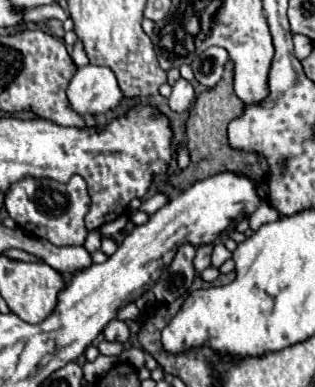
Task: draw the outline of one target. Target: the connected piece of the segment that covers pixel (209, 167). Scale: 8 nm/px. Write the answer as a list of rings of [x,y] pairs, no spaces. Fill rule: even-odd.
[[[227,61],[221,81],[213,89],[203,91],[197,97],[195,105],[191,107],[191,113],[187,119],[187,147],[189,147],[189,155],[191,155],[191,165],[185,171],[179,171],[177,175],[171,177],[171,183],[175,187],[185,189],[191,183],[205,179],[209,175],[215,175],[219,171],[235,171],[235,173],[243,173],[253,179],[265,177],[265,173],[269,169],[265,157],[261,157],[259,153],[233,149],[227,141],[227,125],[229,125],[229,121],[241,117],[243,109],[245,109],[245,105],[239,101],[239,97],[233,91],[233,63]]]

